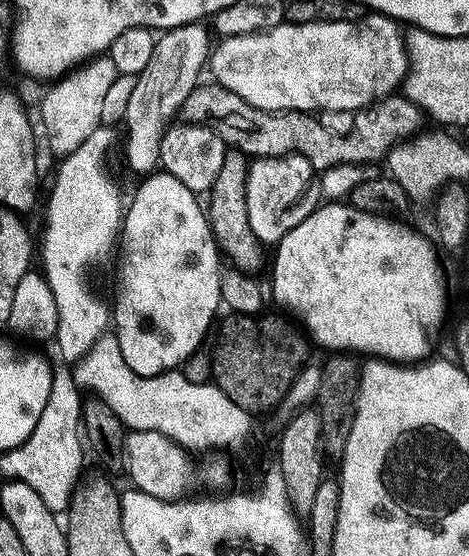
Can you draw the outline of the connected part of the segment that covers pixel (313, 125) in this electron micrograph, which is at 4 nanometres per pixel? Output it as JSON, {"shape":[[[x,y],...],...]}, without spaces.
{"shape":[[[393,95],[385,97],[353,116],[348,135],[338,135],[321,125],[319,118],[311,114],[290,111],[288,121],[288,153],[298,153],[309,159],[318,171],[333,169],[344,165],[376,165],[383,162],[394,146],[415,136],[421,128],[422,114],[419,107],[408,97]]]}

